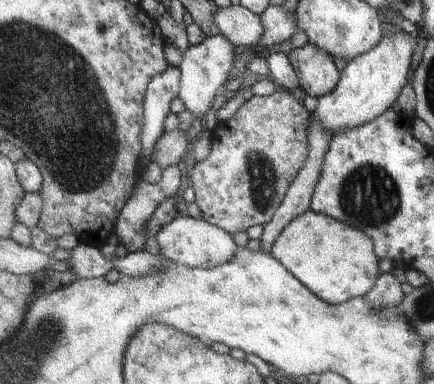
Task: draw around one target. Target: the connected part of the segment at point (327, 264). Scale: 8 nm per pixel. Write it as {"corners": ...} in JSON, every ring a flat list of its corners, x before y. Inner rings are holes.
{"corners":[[308,211,295,221,292,221,284,233,278,237,276,247,272,254,287,268,294,273,304,285,314,291,324,301,330,304,342,304,358,297,365,297,376,287,378,279,384,274,380,265,380,257,376,253,374,239,368,237,364,231,338,221,329,215,322,215,316,211]]}

